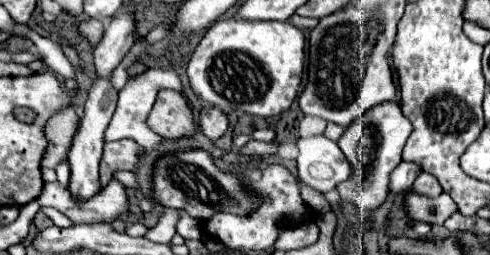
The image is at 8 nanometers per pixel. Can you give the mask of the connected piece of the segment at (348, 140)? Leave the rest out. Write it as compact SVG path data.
M385 102L371 108L363 118L353 122L341 140L337 142L347 160L353 164L355 172L345 182L337 184L337 192L343 202L351 202L361 208L361 216L369 218L369 212L379 208L389 194L389 174L401 164L401 152L411 134L411 124L403 116L399 104Z

